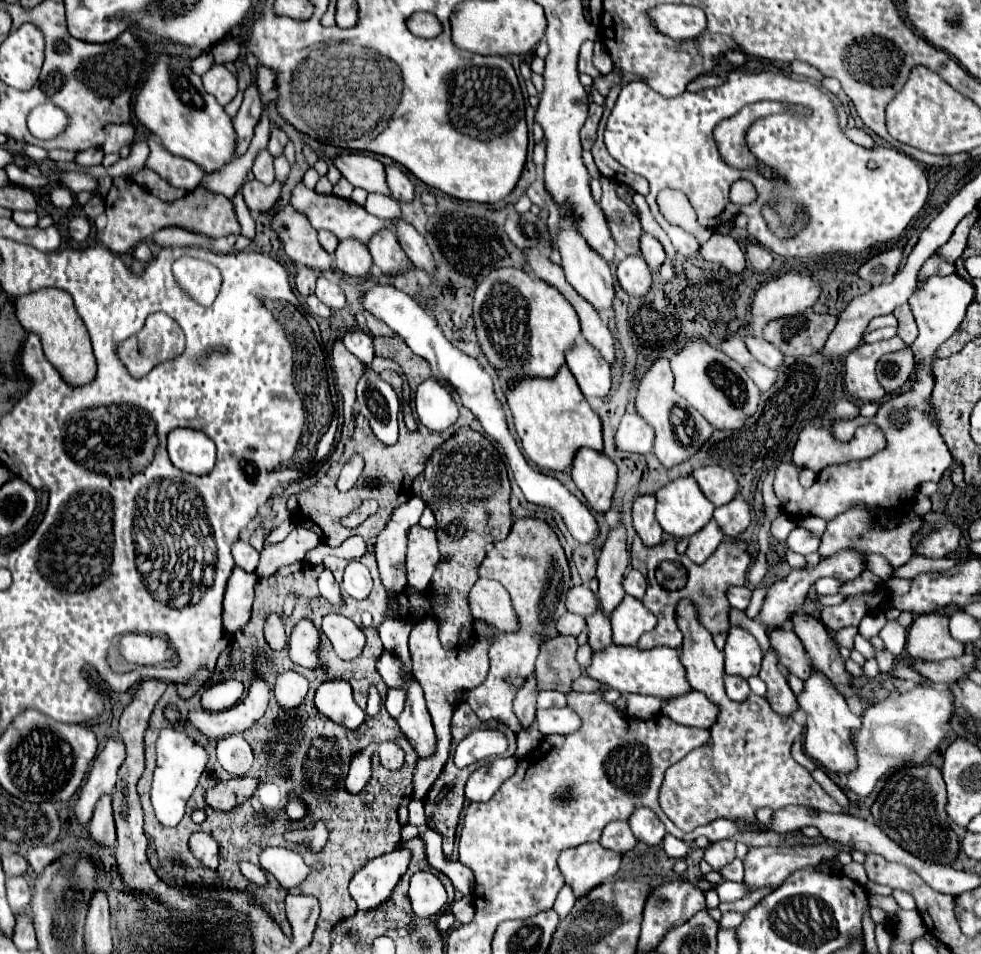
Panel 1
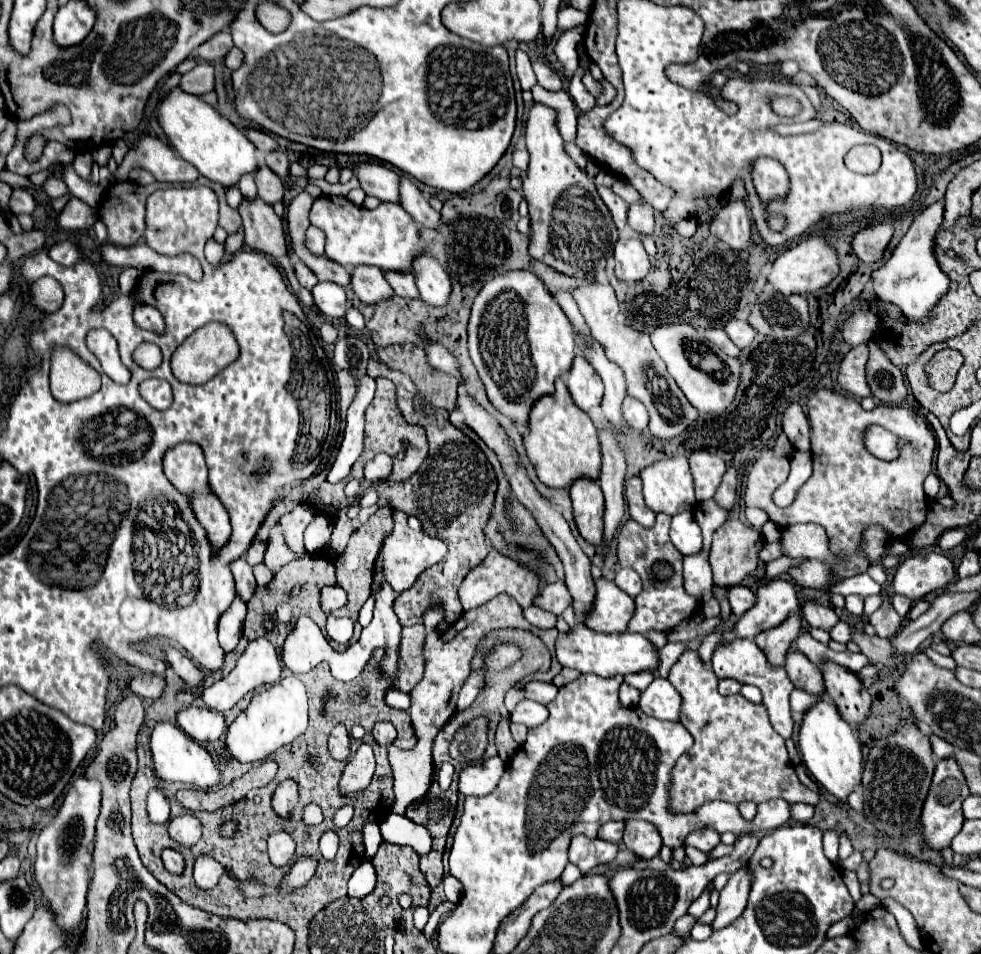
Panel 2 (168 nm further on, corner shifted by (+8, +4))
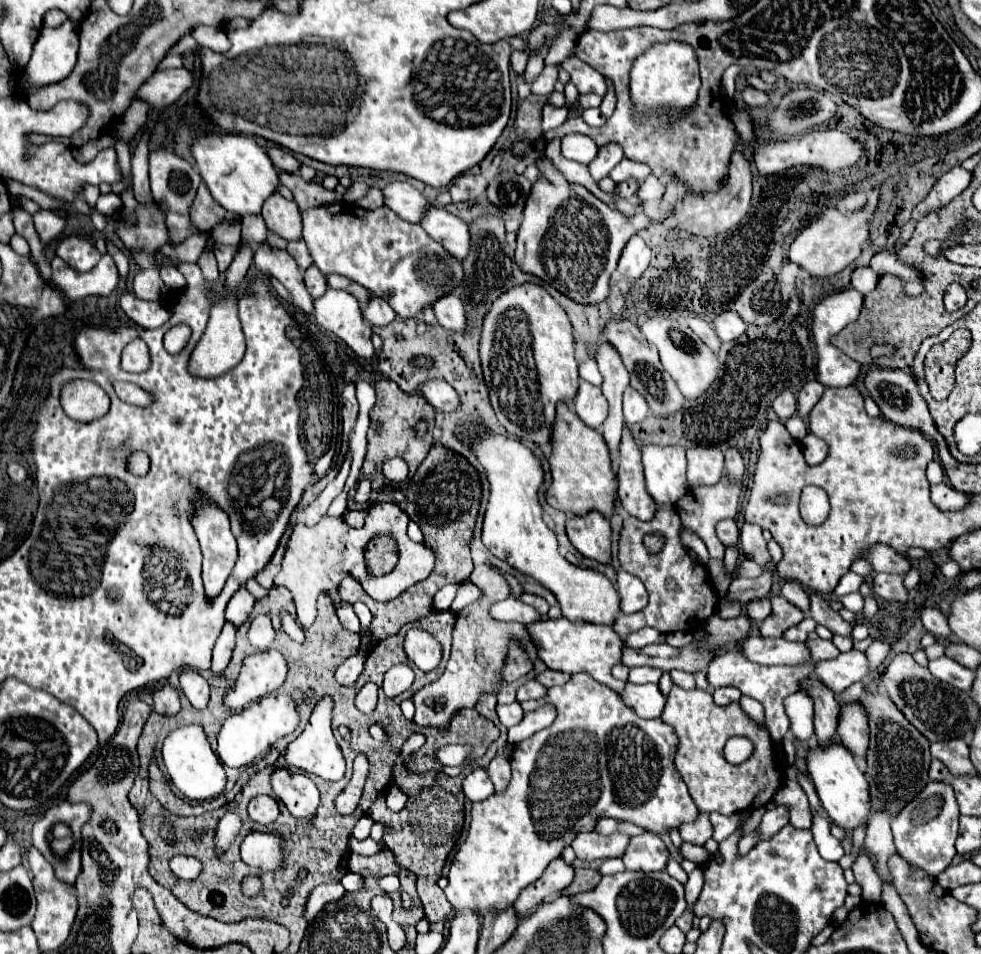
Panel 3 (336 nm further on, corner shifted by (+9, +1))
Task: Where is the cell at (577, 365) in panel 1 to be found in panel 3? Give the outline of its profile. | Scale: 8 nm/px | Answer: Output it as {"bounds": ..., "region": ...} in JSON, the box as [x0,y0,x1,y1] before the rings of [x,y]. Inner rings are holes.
{"bounds":[574,379,608,431],"region":[[[582,379],[578,395],[574,399],[574,411],[588,427],[598,431],[608,417],[608,401],[604,399],[600,387],[594,387]]]}

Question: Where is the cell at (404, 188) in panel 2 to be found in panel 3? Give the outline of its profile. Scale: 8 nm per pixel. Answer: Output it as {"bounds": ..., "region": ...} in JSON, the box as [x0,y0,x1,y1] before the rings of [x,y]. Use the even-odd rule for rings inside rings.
{"bounds":[422,207,470,261],"region":[[[432,207],[428,215],[422,219],[422,229],[434,241],[440,241],[446,247],[446,251],[458,257],[460,261],[464,259],[464,255],[468,255],[468,245],[470,245],[468,223],[464,223],[454,213]]]}

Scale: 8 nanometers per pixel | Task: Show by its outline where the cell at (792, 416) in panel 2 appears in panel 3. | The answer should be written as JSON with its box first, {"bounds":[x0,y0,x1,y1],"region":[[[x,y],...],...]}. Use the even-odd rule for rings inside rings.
{"bounds":[772,389,796,417],"region":[[[788,389],[782,391],[774,401],[772,401],[772,409],[778,417],[792,417],[796,413],[796,397],[794,393],[790,393]]]}

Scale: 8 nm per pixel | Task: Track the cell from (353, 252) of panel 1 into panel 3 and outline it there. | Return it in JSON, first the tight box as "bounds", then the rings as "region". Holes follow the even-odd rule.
{"bounds":[362,295,396,327],"region":[[[372,295],[370,303],[362,307],[362,311],[364,311],[364,319],[370,325],[378,325],[378,327],[386,327],[396,319],[396,313],[392,311],[392,307],[382,297],[376,297],[376,295]]]}

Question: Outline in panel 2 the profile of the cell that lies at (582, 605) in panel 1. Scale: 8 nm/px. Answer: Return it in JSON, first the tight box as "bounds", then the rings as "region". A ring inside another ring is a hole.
{"bounds":[535,582,571,616],"region":[[[553,582],[553,584],[543,586],[535,604],[543,610],[549,610],[549,612],[557,614],[557,616],[563,614],[563,610],[567,606],[571,606],[571,596],[569,596],[569,590],[567,590],[565,582]]]}

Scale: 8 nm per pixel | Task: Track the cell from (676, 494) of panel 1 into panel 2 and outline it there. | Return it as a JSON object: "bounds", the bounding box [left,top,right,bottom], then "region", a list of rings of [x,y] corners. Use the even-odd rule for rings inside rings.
{"bounds":[641,456,695,516],"region":[[[673,456],[647,466],[641,472],[643,496],[649,510],[675,516],[679,512],[693,510],[695,490],[693,476],[685,456]]]}

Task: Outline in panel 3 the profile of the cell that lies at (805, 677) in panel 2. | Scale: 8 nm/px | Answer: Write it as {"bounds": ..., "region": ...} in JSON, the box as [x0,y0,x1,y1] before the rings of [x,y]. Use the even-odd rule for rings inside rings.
{"bounds":[802,679,840,747],"region":[[[816,679],[802,681],[802,689],[806,689],[814,699],[814,725],[816,725],[816,739],[820,747],[824,743],[834,743],[838,715],[840,715],[840,705],[836,701],[836,695]]]}

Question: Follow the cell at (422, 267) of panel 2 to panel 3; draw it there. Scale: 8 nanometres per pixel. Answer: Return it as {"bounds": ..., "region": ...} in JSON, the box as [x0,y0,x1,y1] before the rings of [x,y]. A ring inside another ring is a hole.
{"bounds":[432,293,466,331],"region":[[[450,293],[442,299],[438,299],[434,305],[432,305],[436,317],[438,317],[438,323],[448,329],[448,331],[464,331],[466,327],[466,315],[464,315],[464,307],[462,307],[462,301]]]}

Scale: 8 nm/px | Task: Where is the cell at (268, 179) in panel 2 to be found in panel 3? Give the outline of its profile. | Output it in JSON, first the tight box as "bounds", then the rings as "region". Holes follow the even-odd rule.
{"bounds":[262,193,302,241],"region":[[[274,193],[262,207],[262,217],[266,229],[270,233],[280,235],[286,241],[300,241],[302,239],[302,219],[300,209],[294,201],[284,199],[280,193]]]}

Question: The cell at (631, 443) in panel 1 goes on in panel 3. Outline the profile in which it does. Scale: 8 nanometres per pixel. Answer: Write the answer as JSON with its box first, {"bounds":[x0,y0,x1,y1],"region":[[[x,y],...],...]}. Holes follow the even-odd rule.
{"bounds":[624,387,650,423],"region":[[[628,387],[628,391],[624,391],[624,419],[626,419],[626,423],[640,423],[648,413],[650,413],[650,409],[648,409],[646,399],[634,387]]]}

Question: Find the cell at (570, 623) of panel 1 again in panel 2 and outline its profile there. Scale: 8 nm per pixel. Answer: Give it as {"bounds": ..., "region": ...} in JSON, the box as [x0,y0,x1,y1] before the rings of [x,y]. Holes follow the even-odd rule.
{"bounds":[523,606,557,630],"region":[[[531,606],[531,608],[525,608],[523,610],[523,616],[537,628],[543,628],[543,630],[549,630],[557,624],[557,616],[553,616],[551,612],[545,612],[537,606]]]}

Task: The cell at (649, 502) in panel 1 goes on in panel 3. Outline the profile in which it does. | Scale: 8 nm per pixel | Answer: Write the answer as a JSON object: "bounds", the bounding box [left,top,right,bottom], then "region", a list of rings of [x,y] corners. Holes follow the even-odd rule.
{"bounds":[618,429,658,521],"region":[[[628,429],[622,433],[620,443],[620,469],[618,469],[618,493],[622,507],[640,521],[650,521],[658,509],[656,501],[648,495],[644,485],[644,471],[640,461],[640,449],[628,435]]]}

